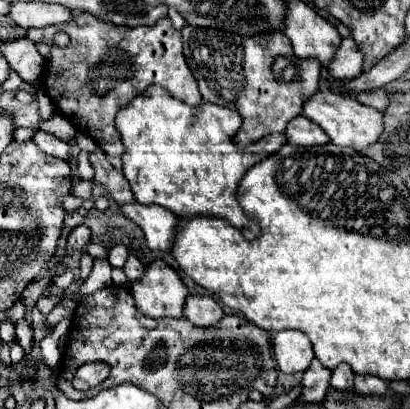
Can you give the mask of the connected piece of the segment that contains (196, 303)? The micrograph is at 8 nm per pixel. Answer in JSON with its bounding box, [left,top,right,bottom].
[184,295,224,327]

